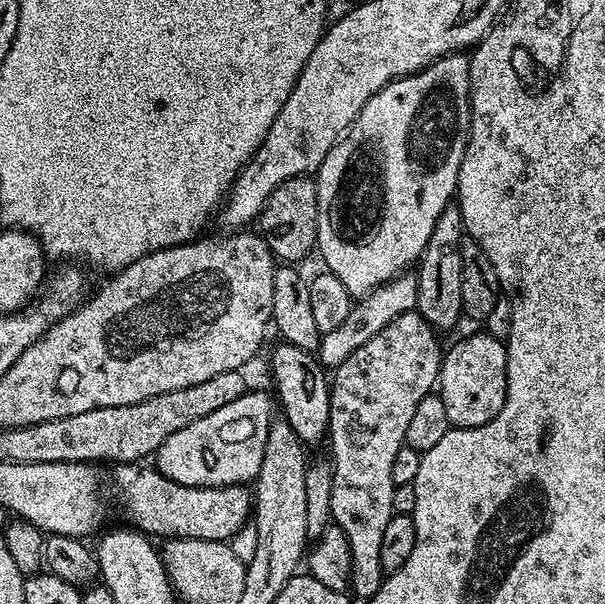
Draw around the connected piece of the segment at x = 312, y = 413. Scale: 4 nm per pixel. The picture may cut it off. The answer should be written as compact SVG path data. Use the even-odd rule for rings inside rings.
M277 343L272 352L272 378L276 382L275 395L283 419L290 422L294 434L306 446L325 443L328 435L328 415L330 414L330 387L326 369L313 353L298 350L293 344ZM325 375L325 376L324 376ZM280 395L280 400L279 396Z

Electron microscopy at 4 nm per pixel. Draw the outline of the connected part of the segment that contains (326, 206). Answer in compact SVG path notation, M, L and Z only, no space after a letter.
M464 54L442 56L434 63L426 65L421 72L404 76L401 80L391 80L382 90L378 90L378 94L370 98L370 102L366 102L366 106L362 106L362 110L356 116L356 121L332 147L330 154L326 154L326 158L320 163L315 173L314 179L318 190L318 234L316 235L318 256L320 252L321 258L324 259L323 267L336 275L353 298L369 296L378 286L409 271L426 250L439 216L453 203L458 186L458 170L466 154L468 127L472 121L472 83L468 61L469 57Z

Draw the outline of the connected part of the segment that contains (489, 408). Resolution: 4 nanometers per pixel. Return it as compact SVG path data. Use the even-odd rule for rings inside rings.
M480 330L473 336L464 336L452 349L443 353L440 361L440 378L438 395L442 398L442 406L446 406L446 418L454 428L477 428L490 422L502 410L506 402L506 366L508 365L508 350L505 341L488 335Z

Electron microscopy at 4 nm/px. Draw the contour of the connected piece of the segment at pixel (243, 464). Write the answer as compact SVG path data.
M249 390L242 398L230 402L230 406L222 406L214 410L214 414L198 418L198 422L190 422L190 426L178 430L178 434L170 434L170 438L166 438L166 442L162 442L160 449L154 453L155 467L167 480L182 486L228 488L231 484L251 485L260 472L262 456L266 454L266 438L274 419L274 400L269 396L264 392Z

